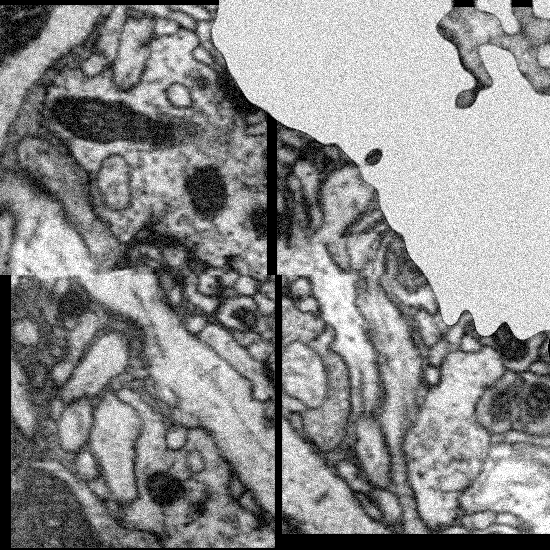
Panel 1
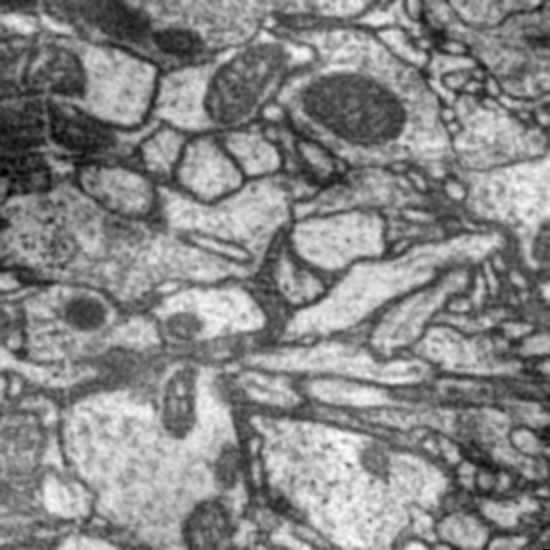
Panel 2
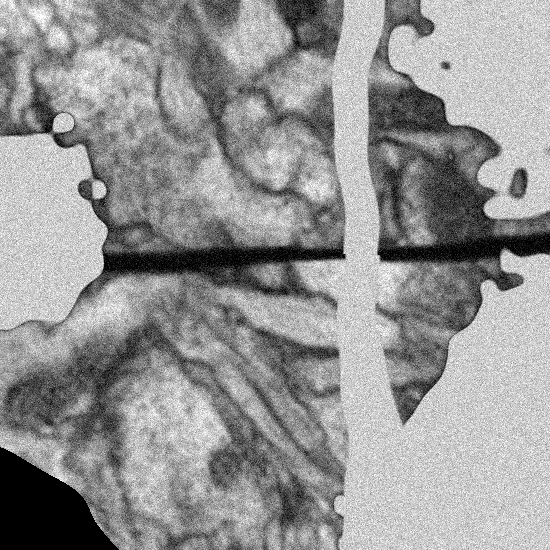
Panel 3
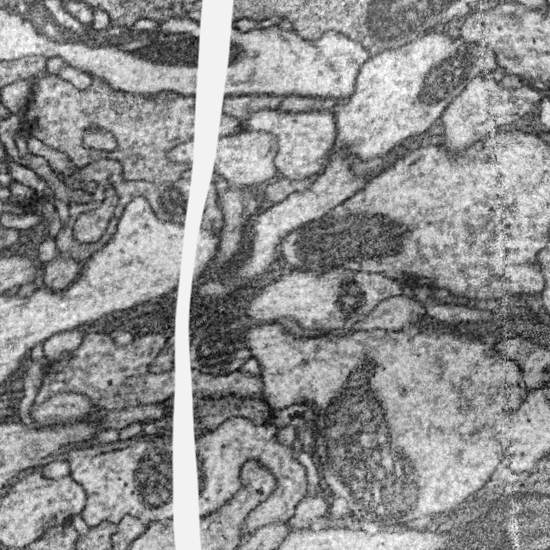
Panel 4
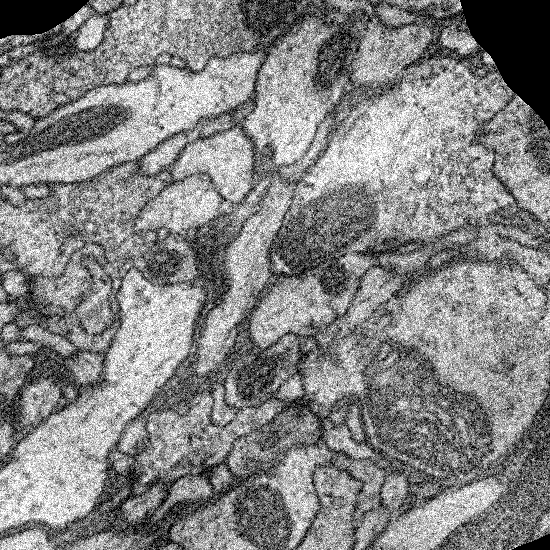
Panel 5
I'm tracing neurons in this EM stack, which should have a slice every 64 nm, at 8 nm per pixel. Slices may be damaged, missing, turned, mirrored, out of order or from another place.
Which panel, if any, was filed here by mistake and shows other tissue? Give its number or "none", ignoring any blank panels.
1

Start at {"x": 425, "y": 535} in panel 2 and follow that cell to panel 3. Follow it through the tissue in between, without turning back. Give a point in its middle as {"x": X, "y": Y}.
{"x": 222, "y": 541}

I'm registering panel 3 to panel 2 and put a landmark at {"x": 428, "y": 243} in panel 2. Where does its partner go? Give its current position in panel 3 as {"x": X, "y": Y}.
{"x": 426, "y": 320}

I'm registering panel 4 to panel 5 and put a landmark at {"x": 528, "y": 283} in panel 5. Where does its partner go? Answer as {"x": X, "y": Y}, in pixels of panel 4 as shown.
{"x": 516, "y": 373}

